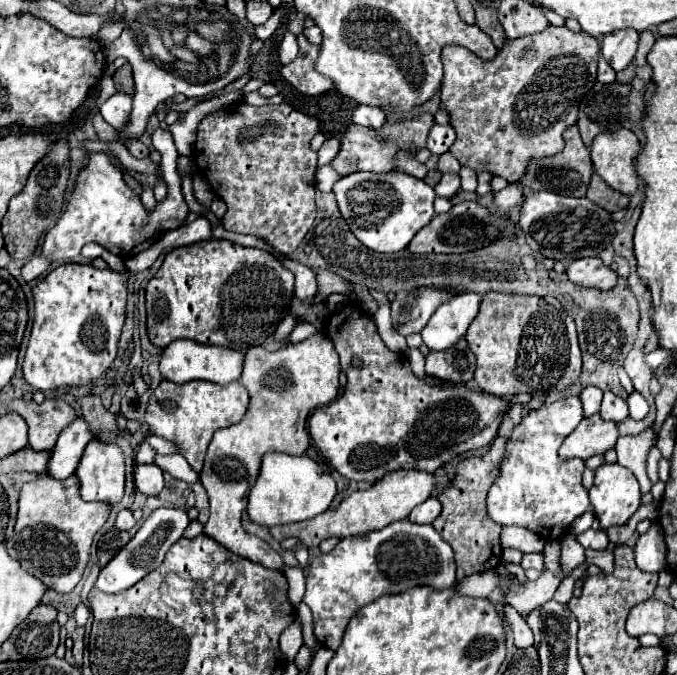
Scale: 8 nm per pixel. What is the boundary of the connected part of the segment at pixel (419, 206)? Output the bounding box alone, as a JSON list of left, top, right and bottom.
[333,171,435,253]

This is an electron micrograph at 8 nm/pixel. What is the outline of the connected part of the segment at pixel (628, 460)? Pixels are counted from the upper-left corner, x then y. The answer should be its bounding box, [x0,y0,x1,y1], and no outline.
[615,429,655,493]

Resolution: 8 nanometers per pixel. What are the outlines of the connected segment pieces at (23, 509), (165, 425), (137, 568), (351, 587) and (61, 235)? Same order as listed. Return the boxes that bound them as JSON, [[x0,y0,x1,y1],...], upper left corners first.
[[5,475,111,593],[145,379,249,473],[95,507,189,593],[303,521,455,651],[39,129,189,259]]

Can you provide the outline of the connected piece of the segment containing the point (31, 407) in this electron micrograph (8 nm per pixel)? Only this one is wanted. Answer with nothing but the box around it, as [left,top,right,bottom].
[11,399,77,451]

